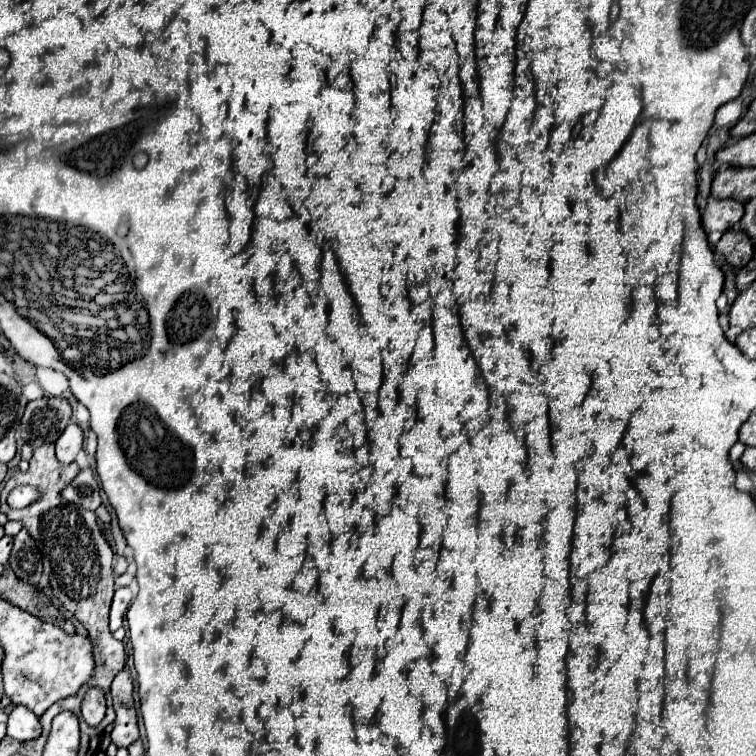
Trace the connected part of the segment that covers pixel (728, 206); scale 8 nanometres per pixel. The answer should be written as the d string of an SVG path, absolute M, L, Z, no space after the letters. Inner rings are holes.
M708 197L708 205L701 212L702 227L706 233L710 231L728 231L732 229L744 215L744 203L736 199L714 199Z

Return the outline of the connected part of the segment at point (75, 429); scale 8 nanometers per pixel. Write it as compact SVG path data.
M68 423L64 433L56 441L56 457L60 463L72 463L82 449L82 429L76 423Z

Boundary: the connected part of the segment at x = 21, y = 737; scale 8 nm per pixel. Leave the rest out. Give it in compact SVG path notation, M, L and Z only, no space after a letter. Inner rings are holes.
M16 705L8 715L8 735L16 741L30 741L40 735L38 717L24 705Z

